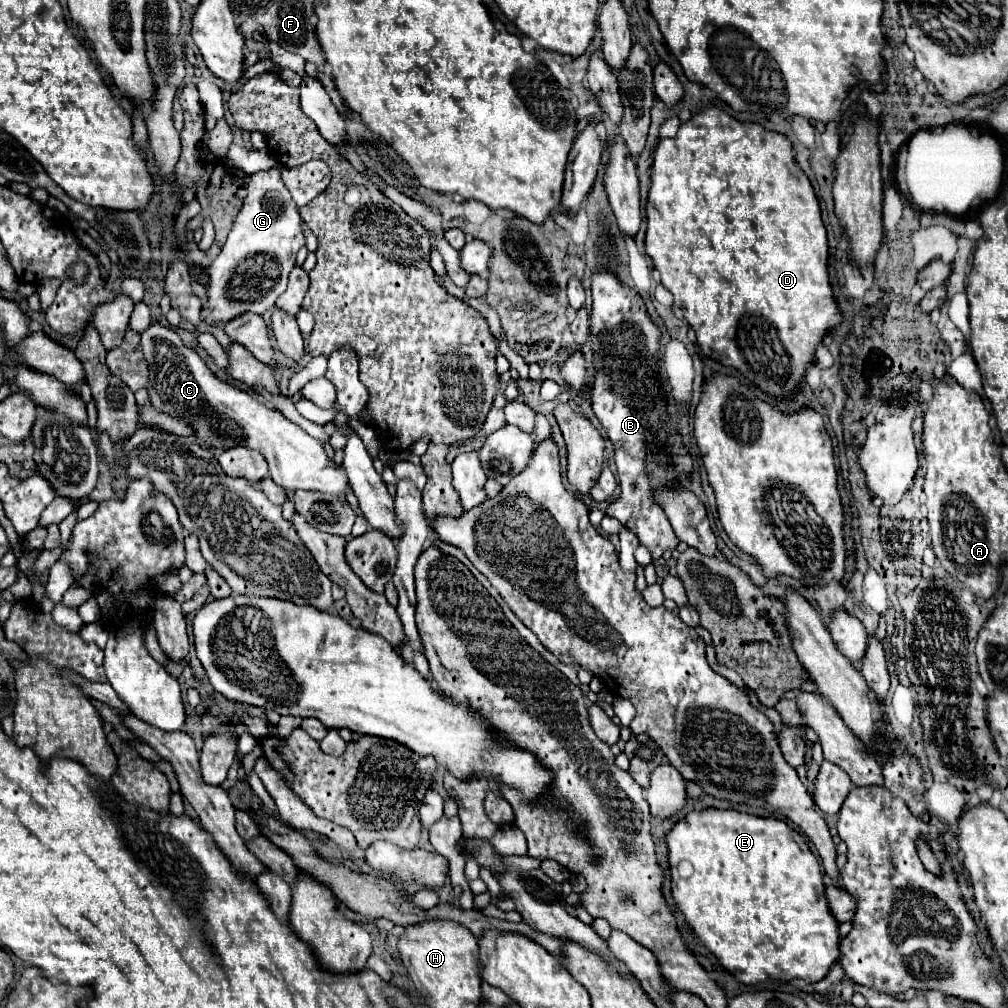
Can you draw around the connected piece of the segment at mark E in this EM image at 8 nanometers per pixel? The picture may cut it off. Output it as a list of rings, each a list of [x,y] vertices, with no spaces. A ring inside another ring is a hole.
[[[707,808],[701,812],[691,812],[691,814],[687,814],[685,820],[677,822],[667,836],[667,844],[669,844],[669,862],[671,862],[671,892],[673,892],[677,906],[685,914],[693,932],[697,934],[697,938],[715,954],[715,958],[737,980],[741,980],[743,984],[759,984],[759,982],[765,982],[765,978],[775,978],[775,980],[783,980],[783,982],[789,982],[795,978],[801,978],[805,982],[819,982],[827,976],[831,964],[841,956],[839,924],[833,920],[833,914],[829,912],[829,904],[825,900],[825,884],[823,884],[821,864],[813,856],[805,838],[799,832],[795,832],[785,822],[775,820],[775,818],[759,818],[759,816],[751,816],[751,814],[743,814],[743,812],[735,812],[735,810]]]

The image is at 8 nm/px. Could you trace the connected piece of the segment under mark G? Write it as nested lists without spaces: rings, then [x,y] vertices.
[[[281,168],[255,172],[246,180],[249,194],[243,208],[233,222],[223,250],[207,268],[207,300],[201,308],[201,320],[207,326],[223,326],[245,312],[265,314],[271,310],[287,288],[287,276],[295,264],[297,250],[305,246],[303,220],[281,180]]]

